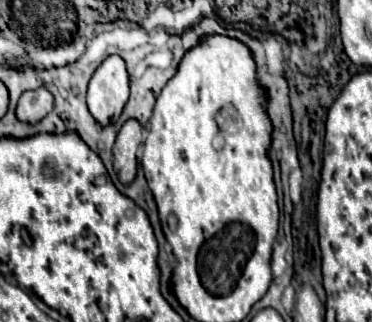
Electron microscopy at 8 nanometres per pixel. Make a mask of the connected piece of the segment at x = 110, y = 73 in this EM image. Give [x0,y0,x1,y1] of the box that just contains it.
[88,55,128,125]

